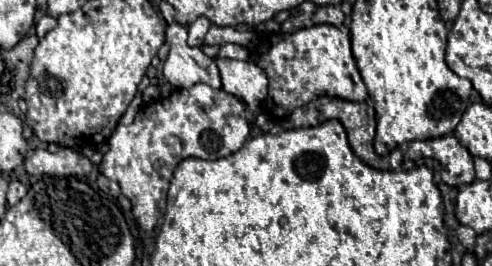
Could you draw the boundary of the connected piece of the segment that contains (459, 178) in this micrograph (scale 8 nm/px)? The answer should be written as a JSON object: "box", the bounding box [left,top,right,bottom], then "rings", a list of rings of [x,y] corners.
{"box":[406,134,476,186],"rings":[[[454,134],[410,142],[406,156],[410,160],[424,156],[438,160],[442,166],[442,182],[448,186],[464,186],[476,178],[472,154],[456,140]]]}

